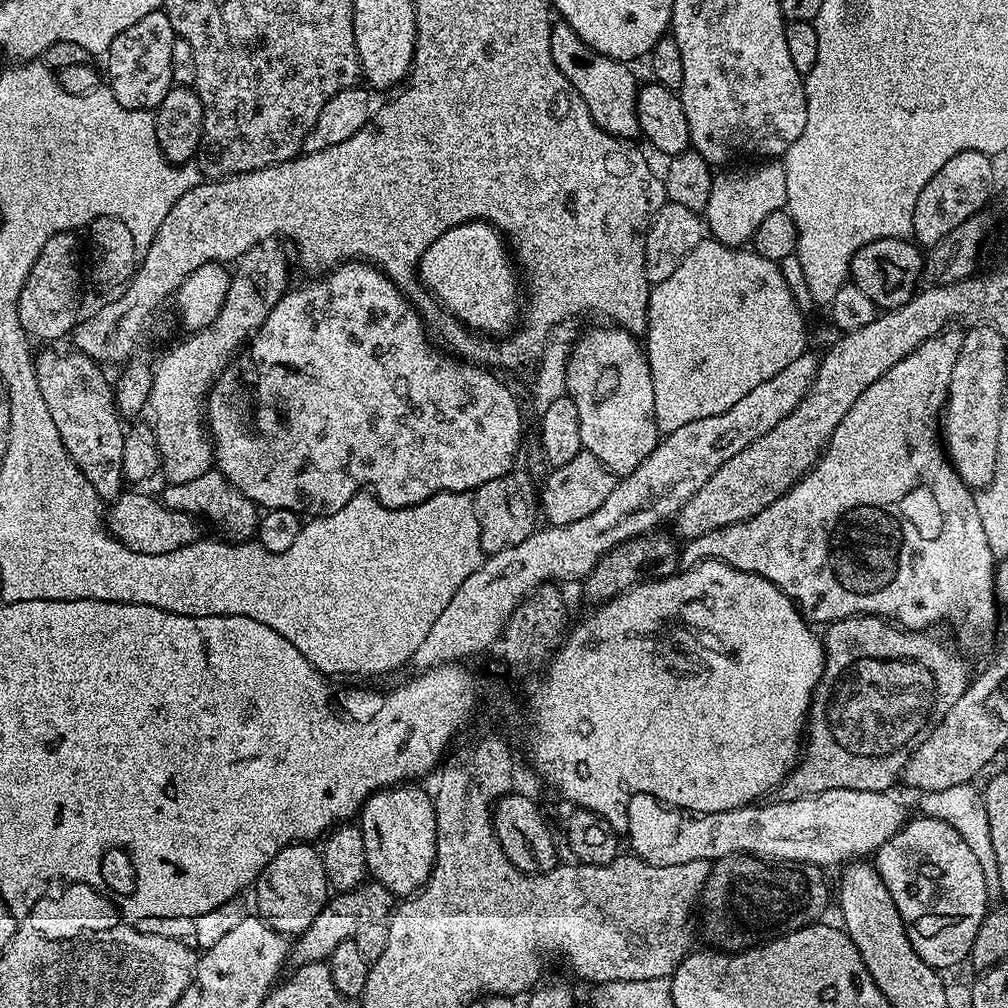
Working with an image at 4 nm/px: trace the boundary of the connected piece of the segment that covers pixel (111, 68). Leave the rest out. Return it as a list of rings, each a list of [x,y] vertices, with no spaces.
[[[160,9],[146,14],[114,38],[104,58],[108,76],[106,70],[105,73],[109,91],[118,99],[119,105],[144,111],[159,107],[174,84],[170,57],[175,37],[169,16]]]

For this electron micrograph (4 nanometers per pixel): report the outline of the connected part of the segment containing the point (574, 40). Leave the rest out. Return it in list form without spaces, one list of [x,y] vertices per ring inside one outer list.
[[[563,22],[553,23],[550,34],[550,52],[554,54],[554,62],[562,74],[582,94],[582,102],[586,102],[586,110],[590,110],[590,118],[602,130],[612,136],[629,142],[635,141],[635,136],[641,135],[639,110],[636,108],[636,93],[638,83],[636,76],[631,72],[629,65],[622,60],[615,60],[594,51],[568,24]]]

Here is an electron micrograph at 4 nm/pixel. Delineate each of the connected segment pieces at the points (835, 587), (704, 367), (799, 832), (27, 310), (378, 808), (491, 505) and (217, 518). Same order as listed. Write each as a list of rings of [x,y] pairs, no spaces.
[[[945,330],[937,333],[932,338],[926,338],[920,346],[913,350],[910,354],[906,354],[906,358],[902,358],[902,362],[898,362],[898,366],[890,366],[890,370],[886,370],[886,374],[882,374],[882,378],[878,378],[874,382],[870,382],[870,386],[866,386],[866,390],[862,390],[862,394],[858,394],[858,402],[854,402],[854,406],[850,406],[850,410],[846,410],[846,414],[842,418],[842,422],[838,422],[838,426],[834,430],[834,434],[828,440],[828,446],[824,449],[819,460],[804,473],[803,476],[797,480],[796,485],[790,489],[782,498],[778,498],[770,506],[766,506],[766,510],[762,510],[758,514],[754,514],[749,520],[743,520],[737,524],[730,526],[722,526],[718,530],[710,530],[706,534],[702,534],[698,538],[687,541],[681,547],[679,563],[684,566],[691,566],[700,564],[704,560],[723,560],[732,568],[737,568],[743,572],[753,572],[762,578],[766,578],[770,582],[774,582],[774,586],[778,586],[782,591],[796,603],[796,607],[800,609],[805,620],[811,622],[813,625],[827,626],[833,620],[841,620],[847,616],[883,616],[889,622],[895,622],[899,627],[907,628],[909,630],[932,630],[939,620],[949,620],[950,623],[956,627],[956,636],[960,639],[959,647],[964,648],[980,648],[992,636],[992,631],[996,628],[996,608],[998,609],[998,601],[996,599],[996,565],[998,563],[997,557],[993,556],[990,550],[990,542],[986,542],[986,532],[982,530],[982,518],[978,518],[978,506],[976,505],[976,496],[968,485],[962,482],[960,475],[952,469],[952,462],[948,459],[943,447],[941,437],[938,435],[938,429],[942,424],[942,413],[944,411],[944,402],[948,398],[948,387],[950,386],[950,374],[954,374],[954,362],[958,358],[958,354],[962,350],[962,342],[964,341],[964,332],[952,332],[956,330]]]
[[[705,238],[686,254],[682,266],[666,278],[666,282],[651,285],[648,293],[648,326],[646,355],[654,382],[654,418],[657,429],[667,434],[714,414],[722,414],[746,398],[754,386],[762,386],[778,370],[790,366],[794,358],[809,351],[805,313],[792,297],[784,281],[781,265],[762,258],[755,250],[719,244]]]
[[[822,790],[797,800],[725,812],[690,812],[669,806],[651,794],[633,796],[628,807],[626,840],[632,843],[635,855],[654,866],[682,866],[682,862],[691,860],[715,862],[737,854],[840,866],[871,857],[904,827],[904,808],[892,795],[891,791]]]
[[[72,232],[54,234],[42,246],[42,252],[34,262],[26,282],[22,286],[22,294],[18,298],[18,318],[29,337],[37,336],[40,340],[60,340],[69,335],[78,323],[76,303],[80,300],[80,256],[76,253],[76,240]]]
[[[416,782],[382,788],[372,795],[358,813],[358,827],[366,846],[368,876],[386,886],[393,897],[416,895],[430,878],[436,861],[436,811],[432,796]]]
[[[513,470],[484,483],[473,493],[474,516],[478,521],[479,540],[485,555],[500,553],[524,542],[535,531],[538,520],[538,490],[527,472]]]
[[[213,470],[210,472],[207,472],[206,474],[198,474],[194,478],[190,478],[190,482],[178,482],[177,484],[168,484],[167,487],[165,487],[164,496],[162,495],[162,503],[167,506],[167,508],[172,512],[188,512],[191,514],[191,516],[197,517],[197,518],[203,518],[205,516],[206,519],[209,520],[210,523],[213,524],[214,527],[217,528],[217,533],[223,534],[229,541],[232,542],[248,542],[253,539],[257,535],[258,532],[258,506],[254,503],[250,498],[246,498],[244,495],[242,495],[239,490],[233,486],[232,483],[229,482],[227,478],[222,475],[221,472],[218,470]]]

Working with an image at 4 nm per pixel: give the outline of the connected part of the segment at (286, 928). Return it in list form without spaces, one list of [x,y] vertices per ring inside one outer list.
[[[301,842],[280,848],[278,854],[270,858],[254,885],[255,911],[260,919],[266,921],[275,932],[289,938],[296,938],[304,933],[330,899],[323,855],[317,849],[315,852],[312,847],[311,843]]]

